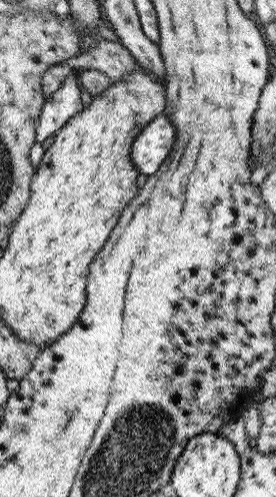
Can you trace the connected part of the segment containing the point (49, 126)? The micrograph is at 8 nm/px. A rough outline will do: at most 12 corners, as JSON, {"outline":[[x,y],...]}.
{"outline":[[78,74],[46,98],[36,143],[53,137],[82,111]]}

